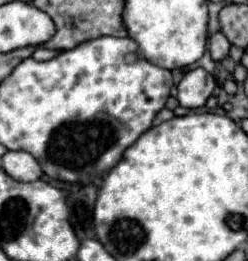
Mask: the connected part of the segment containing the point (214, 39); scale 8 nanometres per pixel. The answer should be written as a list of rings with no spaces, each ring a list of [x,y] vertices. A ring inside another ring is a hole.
[[[217,31],[215,35],[209,37],[209,53],[211,53],[211,57],[215,61],[221,61],[223,57],[227,57],[229,55],[229,47],[231,47],[231,43],[221,31]]]

